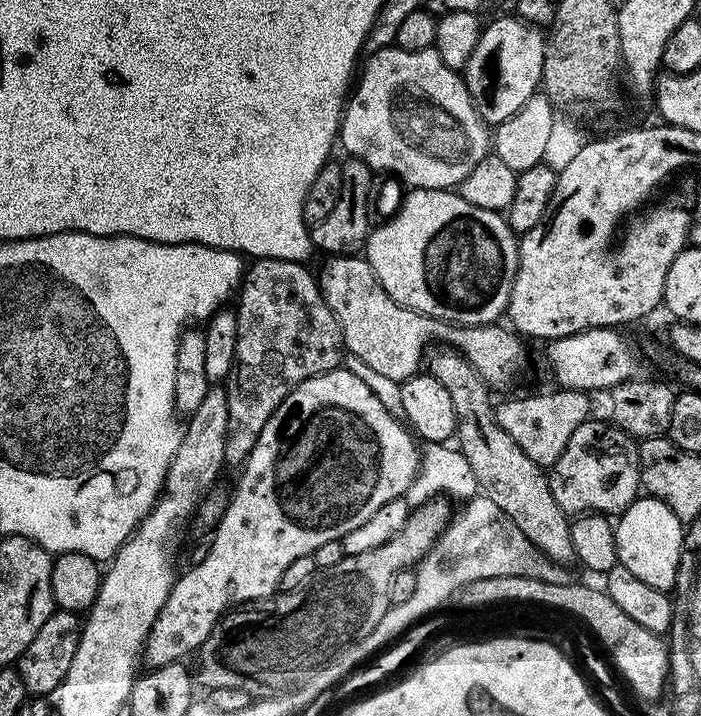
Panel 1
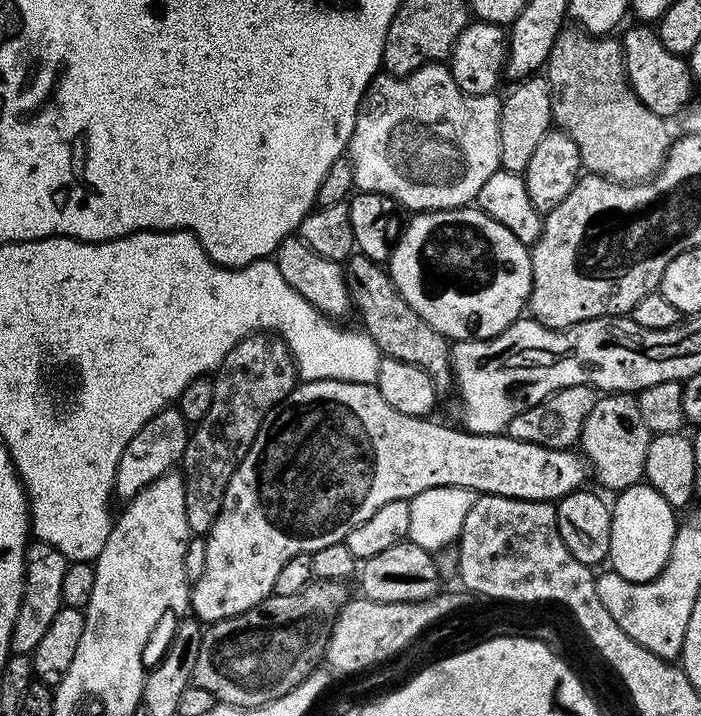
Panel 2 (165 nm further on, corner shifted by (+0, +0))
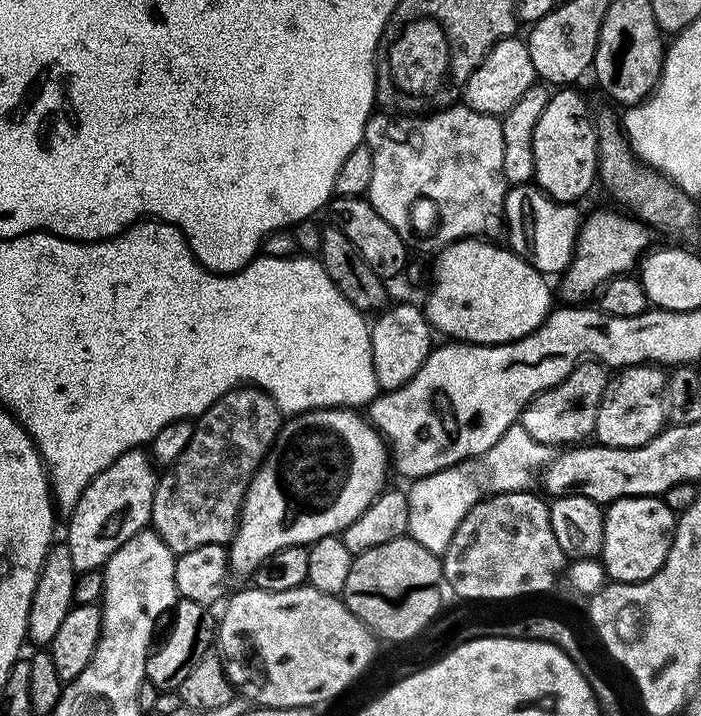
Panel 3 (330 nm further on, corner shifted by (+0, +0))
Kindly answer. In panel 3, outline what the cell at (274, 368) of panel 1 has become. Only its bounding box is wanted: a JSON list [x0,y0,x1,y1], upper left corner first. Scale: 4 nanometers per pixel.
[150,386,282,554]

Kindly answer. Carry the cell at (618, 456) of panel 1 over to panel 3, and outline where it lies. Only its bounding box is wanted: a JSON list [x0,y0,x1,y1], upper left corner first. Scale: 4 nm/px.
[594,364,666,448]

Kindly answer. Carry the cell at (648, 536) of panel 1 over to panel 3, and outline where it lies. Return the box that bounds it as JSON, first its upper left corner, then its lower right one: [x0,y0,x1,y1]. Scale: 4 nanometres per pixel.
[602,496,677,584]

